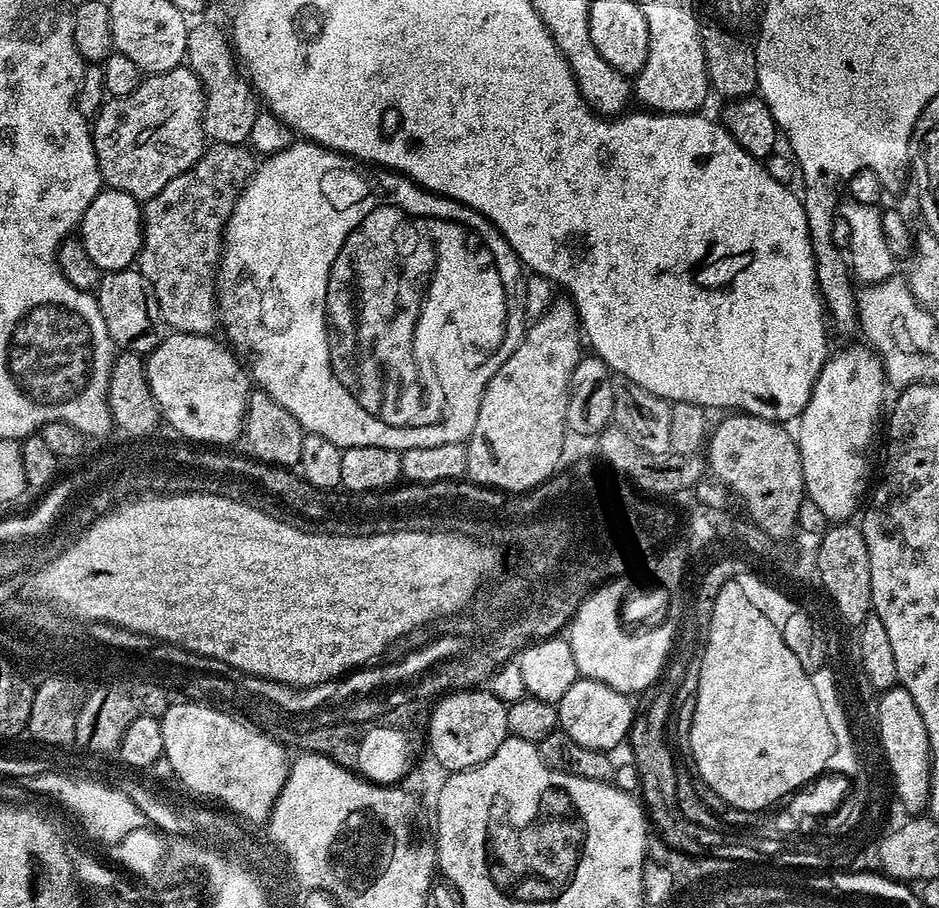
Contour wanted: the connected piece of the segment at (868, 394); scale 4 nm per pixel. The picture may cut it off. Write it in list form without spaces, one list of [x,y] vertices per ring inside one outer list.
[[[871,347],[865,348],[844,348],[841,352],[833,351],[828,359],[824,361],[822,370],[818,374],[818,378],[814,382],[814,390],[810,394],[810,398],[806,402],[803,412],[798,417],[798,425],[800,429],[795,429],[794,439],[798,447],[800,447],[800,461],[802,462],[802,474],[804,475],[804,490],[810,504],[813,504],[822,515],[828,519],[828,522],[844,522],[857,512],[861,507],[860,495],[869,487],[868,484],[868,451],[872,448],[872,439],[876,436],[876,419],[880,416],[880,403],[884,400],[884,388],[886,389],[886,377],[884,375],[884,363],[881,362],[879,356]]]

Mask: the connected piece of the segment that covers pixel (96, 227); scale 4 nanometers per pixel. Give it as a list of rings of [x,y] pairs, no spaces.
[[[105,187],[94,198],[94,202],[86,206],[86,214],[80,220],[78,235],[90,253],[90,258],[98,262],[101,273],[133,267],[137,263],[140,244],[144,240],[141,201],[135,200],[122,190]]]

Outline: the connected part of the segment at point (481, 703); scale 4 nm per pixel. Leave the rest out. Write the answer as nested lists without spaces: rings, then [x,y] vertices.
[[[487,690],[451,691],[441,695],[428,719],[427,751],[449,773],[478,766],[508,739],[507,713],[508,705],[494,698],[494,694]]]

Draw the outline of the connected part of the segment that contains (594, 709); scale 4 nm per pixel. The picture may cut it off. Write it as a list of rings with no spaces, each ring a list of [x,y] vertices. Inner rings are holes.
[[[578,678],[574,682],[574,686],[570,686],[570,690],[566,690],[566,694],[562,694],[560,703],[556,705],[558,710],[559,731],[565,732],[570,738],[574,738],[574,742],[578,742],[578,746],[586,746],[590,750],[598,750],[599,752],[611,753],[612,748],[616,748],[620,743],[629,739],[630,733],[634,727],[634,716],[632,720],[632,704],[625,693],[614,690],[610,686],[606,686],[597,680],[585,680]]]

